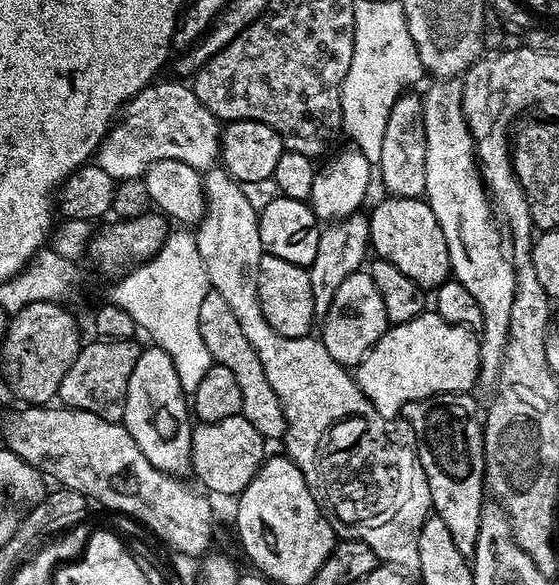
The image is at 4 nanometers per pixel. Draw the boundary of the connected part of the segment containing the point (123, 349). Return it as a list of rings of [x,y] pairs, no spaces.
[[[92,339],[89,345],[87,342],[81,348],[78,359],[74,359],[74,367],[66,371],[66,379],[62,379],[58,394],[59,404],[70,409],[90,411],[107,421],[123,422],[130,371],[134,371],[134,363],[141,351],[141,346],[136,344],[135,340]]]

